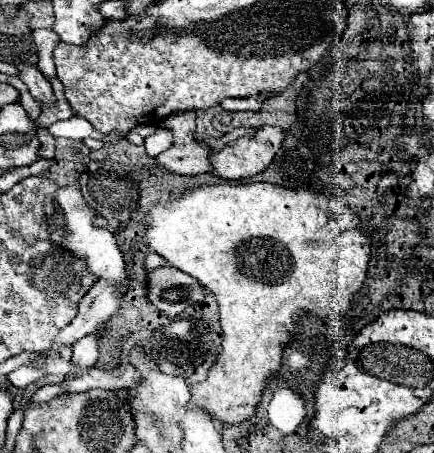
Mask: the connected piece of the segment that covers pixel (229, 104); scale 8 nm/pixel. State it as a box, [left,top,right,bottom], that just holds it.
[221,93,277,111]

